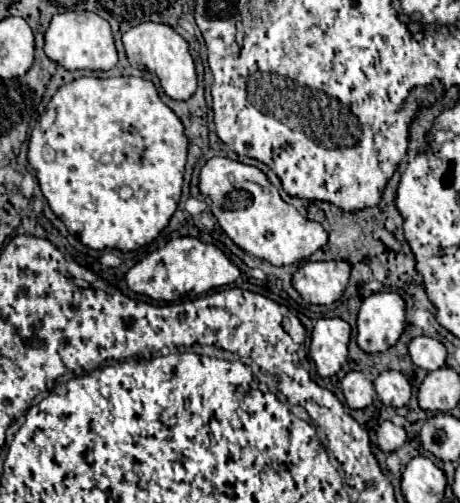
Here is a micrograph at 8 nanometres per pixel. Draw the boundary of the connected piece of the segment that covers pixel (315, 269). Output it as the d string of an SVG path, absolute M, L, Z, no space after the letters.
M306 262L292 274L294 290L308 304L332 304L336 302L350 276L348 262Z

